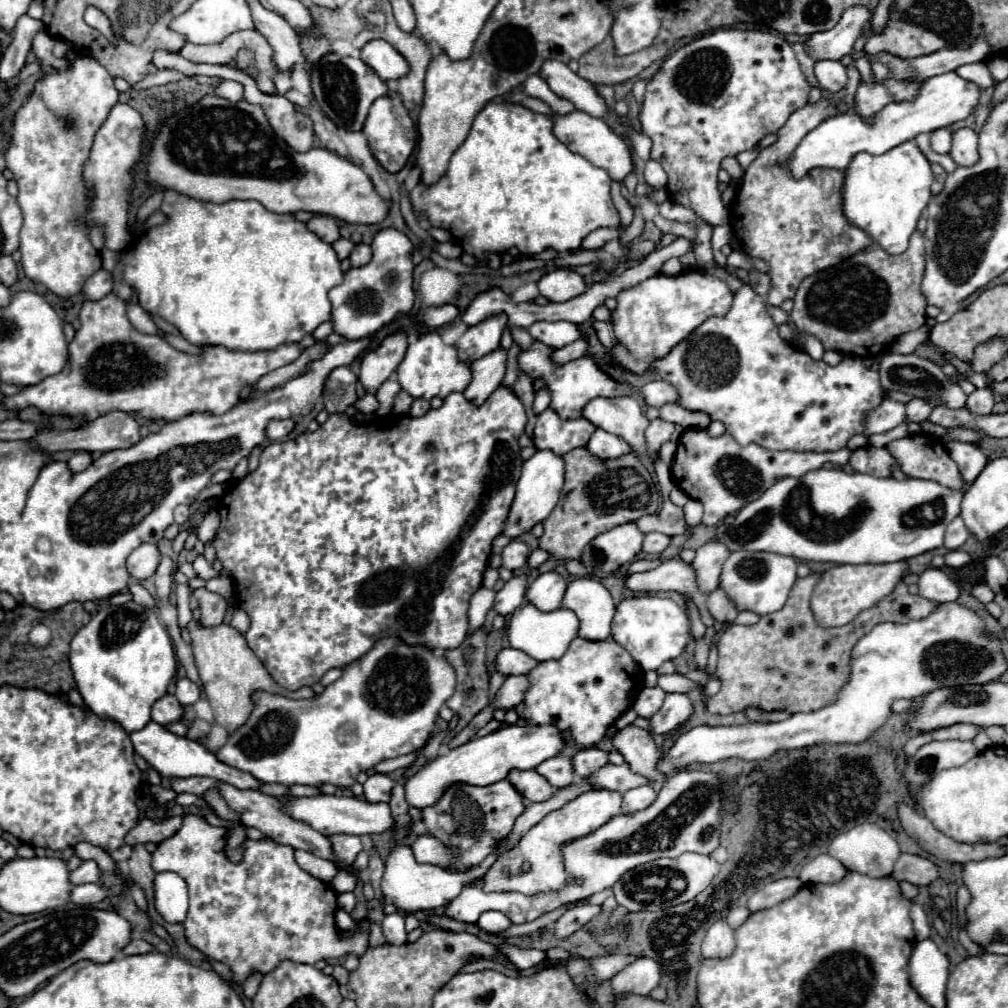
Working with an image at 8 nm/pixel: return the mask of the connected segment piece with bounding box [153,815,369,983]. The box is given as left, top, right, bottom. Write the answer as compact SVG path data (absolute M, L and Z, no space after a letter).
M183 815L181 829L173 837L161 841L153 853L153 869L157 873L175 871L189 885L189 913L183 927L185 937L193 947L197 947L205 957L229 965L237 983L243 983L253 971L269 973L281 961L315 965L319 959L343 957L349 953L361 957L361 953L365 953L369 923L363 921L361 929L353 937L341 937L335 927L335 891L295 863L293 847L279 845L271 839L247 841L245 859L235 865L221 851L225 835L227 831L223 827L211 827L197 815Z

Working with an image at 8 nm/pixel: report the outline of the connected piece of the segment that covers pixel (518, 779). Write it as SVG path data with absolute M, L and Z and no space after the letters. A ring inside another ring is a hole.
M511 769L507 773L507 781L521 793L521 797L525 801L545 801L553 795L553 787L549 785L549 781L545 781L545 777L541 777L535 769L529 771L519 771L519 769Z

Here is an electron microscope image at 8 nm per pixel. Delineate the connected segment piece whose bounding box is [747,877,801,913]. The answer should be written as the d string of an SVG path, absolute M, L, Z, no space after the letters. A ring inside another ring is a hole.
M789 877L789 879L779 879L779 881L771 881L765 887L761 887L757 893L753 893L747 901L747 909L751 913L755 911L763 911L769 907L775 907L777 903L781 903L783 899L793 897L793 893L797 893L797 889L801 887L801 881L797 881L797 877Z

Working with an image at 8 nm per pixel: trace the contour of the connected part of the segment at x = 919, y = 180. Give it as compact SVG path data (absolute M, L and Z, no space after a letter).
M905 141L883 155L859 153L845 169L843 211L849 223L871 235L887 253L899 255L907 249L911 233L917 229L917 219L931 199L933 171L927 157L915 145Z

